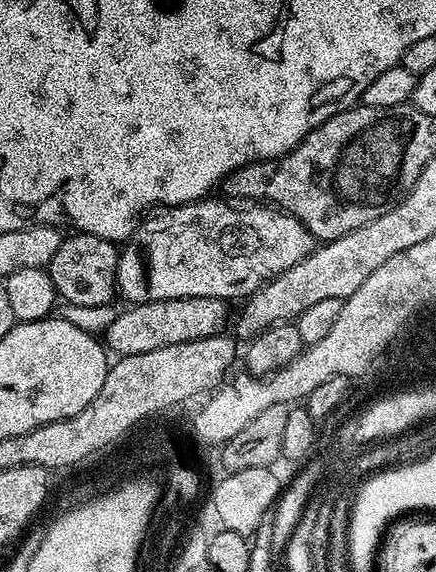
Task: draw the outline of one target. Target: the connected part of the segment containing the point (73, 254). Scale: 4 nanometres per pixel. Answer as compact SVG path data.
M75 232L64 237L61 248L53 252L53 260L45 269L53 280L56 295L66 305L105 306L112 301L111 297L116 297L117 294L115 277L120 253L120 247L108 238Z

